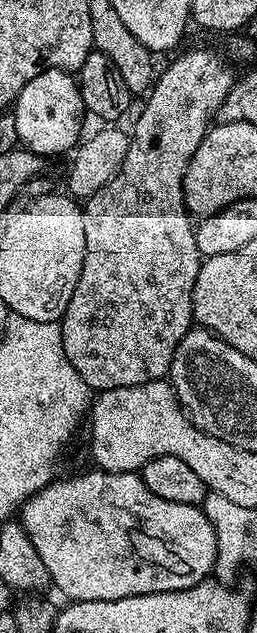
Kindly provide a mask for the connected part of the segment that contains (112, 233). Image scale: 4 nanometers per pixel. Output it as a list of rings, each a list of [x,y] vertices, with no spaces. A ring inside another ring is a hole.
[[[196,47],[178,56],[161,75],[159,72],[155,76],[136,119],[136,128],[131,128],[122,169],[83,204],[86,253],[78,285],[74,285],[74,297],[70,297],[59,325],[62,349],[66,349],[70,365],[78,369],[82,381],[93,392],[164,379],[178,341],[193,326],[192,294],[202,256],[196,244],[193,216],[184,204],[184,178],[216,110],[232,88],[234,74],[225,59],[214,51]]]

